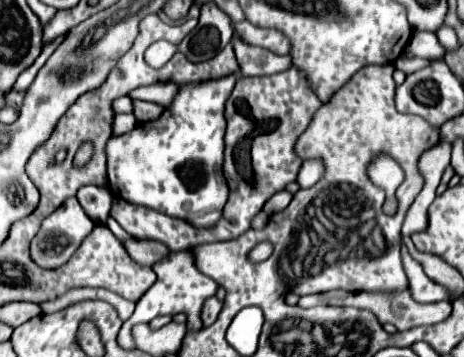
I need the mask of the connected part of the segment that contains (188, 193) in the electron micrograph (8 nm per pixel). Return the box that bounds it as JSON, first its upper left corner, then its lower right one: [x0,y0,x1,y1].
[108,74,236,228]

